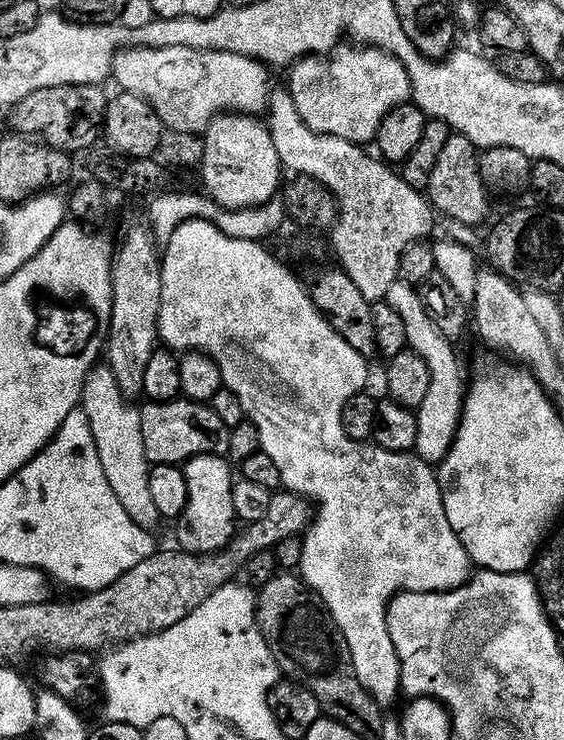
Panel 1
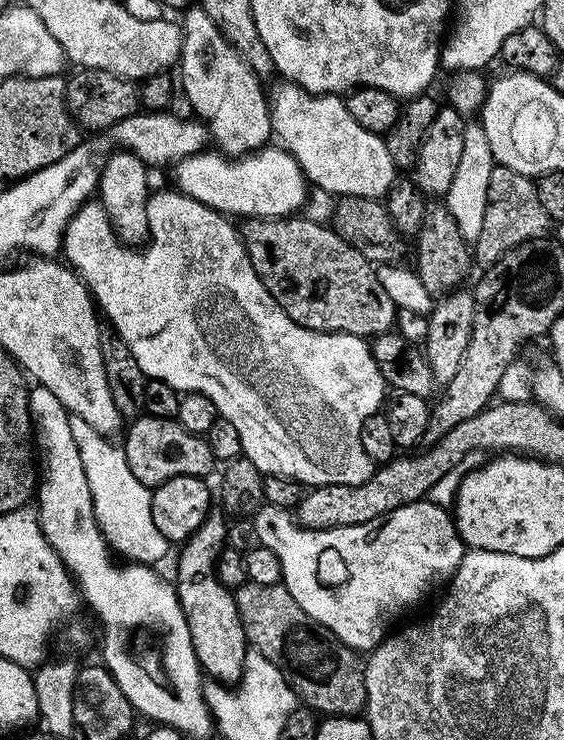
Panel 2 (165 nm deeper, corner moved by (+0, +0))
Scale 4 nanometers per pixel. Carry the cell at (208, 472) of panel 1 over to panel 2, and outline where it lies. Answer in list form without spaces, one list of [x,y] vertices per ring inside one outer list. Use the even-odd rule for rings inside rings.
[[[209,511],[202,526],[198,526],[191,538],[179,545],[180,557],[176,560],[174,587],[182,606],[182,614],[190,626],[190,642],[201,669],[207,675],[209,672],[213,681],[232,686],[244,673],[250,645],[244,633],[242,618],[238,614],[236,597],[216,577],[216,560],[225,548],[227,540],[224,539],[228,536],[227,522],[229,523],[223,511]]]

